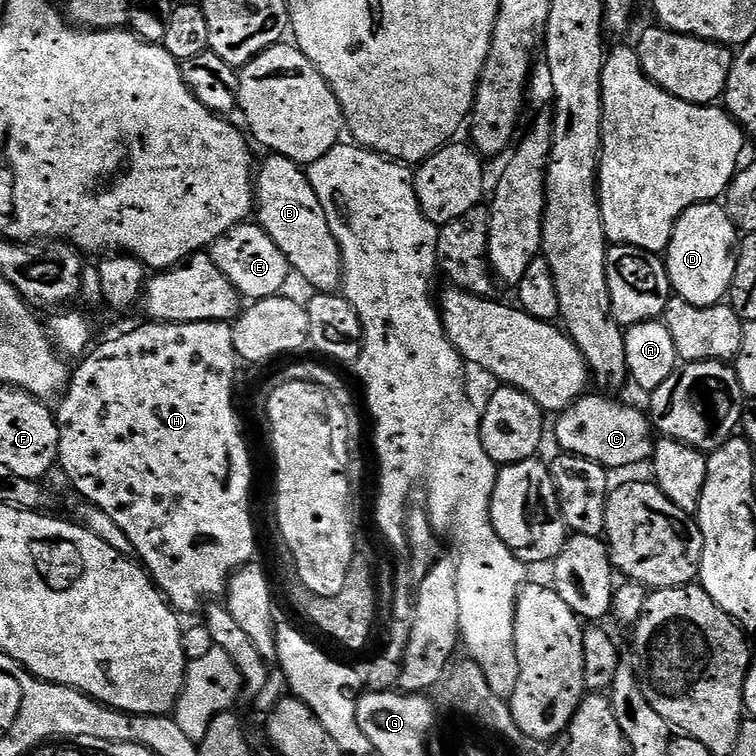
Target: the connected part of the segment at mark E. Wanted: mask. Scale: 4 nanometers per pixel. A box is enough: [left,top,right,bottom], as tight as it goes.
[210,222,290,302]

